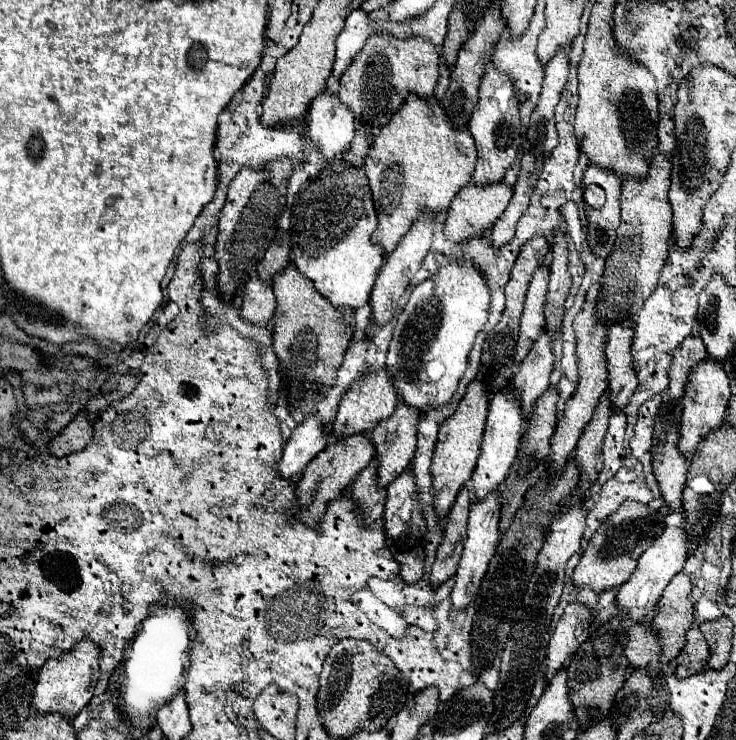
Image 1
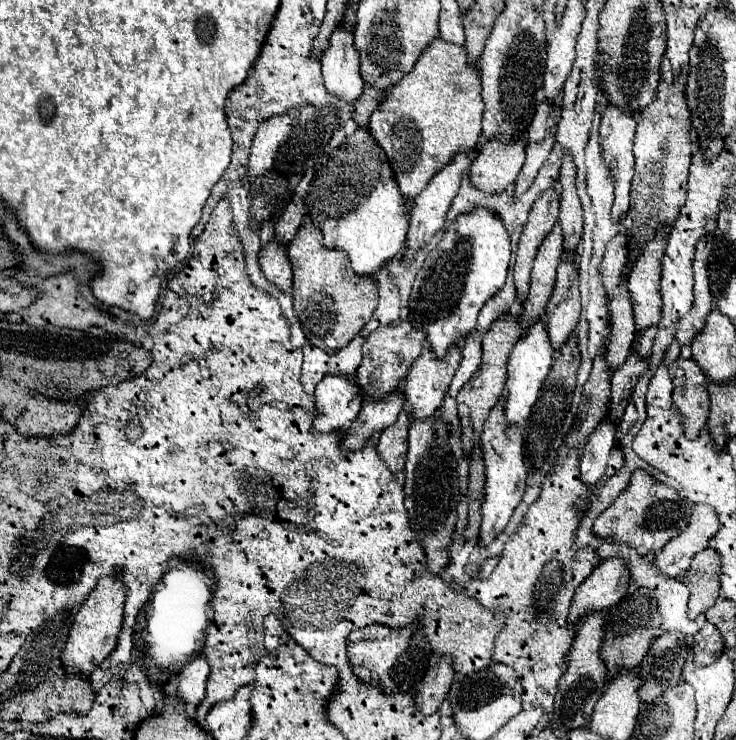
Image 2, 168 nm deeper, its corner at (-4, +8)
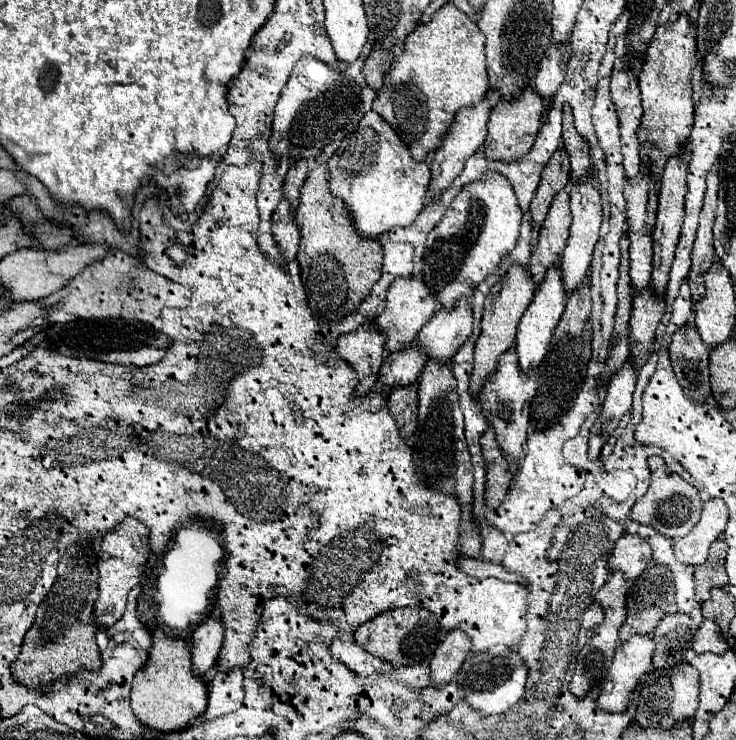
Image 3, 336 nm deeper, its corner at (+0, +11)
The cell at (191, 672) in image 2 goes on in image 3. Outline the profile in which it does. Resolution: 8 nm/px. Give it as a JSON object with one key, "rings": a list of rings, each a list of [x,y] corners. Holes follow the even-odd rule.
{"rings":[[[209,615],[205,623],[201,623],[191,635],[191,653],[193,653],[193,669],[201,675],[207,673],[217,663],[219,649],[223,645],[225,625],[221,625],[219,617]]]}

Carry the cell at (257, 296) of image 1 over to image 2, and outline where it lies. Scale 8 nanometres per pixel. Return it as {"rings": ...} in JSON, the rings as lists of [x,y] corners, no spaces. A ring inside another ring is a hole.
{"rings":[[[269,240],[259,252],[259,268],[263,276],[281,292],[287,292],[291,288],[293,274],[287,258],[287,248],[281,248],[281,244],[277,244],[275,240]]]}

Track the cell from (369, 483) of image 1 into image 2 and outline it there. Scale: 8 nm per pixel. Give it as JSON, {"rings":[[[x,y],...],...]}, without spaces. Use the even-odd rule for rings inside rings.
{"rings":[[[401,412],[397,422],[387,430],[383,430],[377,440],[377,450],[381,460],[395,476],[403,472],[405,454],[407,454],[407,430],[409,430],[409,420],[407,414]]]}

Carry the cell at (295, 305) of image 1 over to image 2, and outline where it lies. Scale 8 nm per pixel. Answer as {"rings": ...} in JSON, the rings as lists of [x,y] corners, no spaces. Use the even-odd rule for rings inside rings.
{"rings":[[[303,224],[287,248],[293,266],[293,310],[301,322],[305,338],[313,346],[339,350],[347,346],[377,306],[377,282],[353,274],[343,252],[325,250],[321,232],[313,224]]]}

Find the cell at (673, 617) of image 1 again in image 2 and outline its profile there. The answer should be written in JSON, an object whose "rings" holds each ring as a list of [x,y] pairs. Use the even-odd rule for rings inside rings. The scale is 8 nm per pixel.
{"rings":[[[705,548],[697,556],[693,556],[693,564],[687,568],[681,582],[689,588],[689,610],[687,616],[695,620],[699,614],[703,614],[719,596],[719,580],[717,570],[719,568],[719,556],[715,550]]]}

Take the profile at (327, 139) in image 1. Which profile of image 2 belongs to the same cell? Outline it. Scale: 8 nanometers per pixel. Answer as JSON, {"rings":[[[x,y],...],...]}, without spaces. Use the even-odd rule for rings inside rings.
{"rings":[[[341,22],[341,26],[331,36],[331,46],[321,58],[325,90],[353,106],[363,92],[363,80],[357,68],[359,54],[353,44],[353,34],[349,32],[347,22]]]}

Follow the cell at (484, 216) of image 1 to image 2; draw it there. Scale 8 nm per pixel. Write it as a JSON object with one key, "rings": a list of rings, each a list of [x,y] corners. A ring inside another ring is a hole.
{"rings":[[[521,140],[511,144],[485,142],[469,168],[469,180],[485,194],[501,194],[517,180],[523,162],[525,144]]]}

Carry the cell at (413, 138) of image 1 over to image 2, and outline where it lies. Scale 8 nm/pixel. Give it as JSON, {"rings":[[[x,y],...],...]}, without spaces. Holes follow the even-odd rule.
{"rings":[[[441,38],[433,40],[415,62],[415,68],[387,92],[379,110],[371,114],[369,132],[387,154],[405,208],[411,208],[425,184],[445,168],[457,152],[477,148],[483,106],[479,72],[473,70],[473,66],[469,68],[465,48],[447,44]]]}

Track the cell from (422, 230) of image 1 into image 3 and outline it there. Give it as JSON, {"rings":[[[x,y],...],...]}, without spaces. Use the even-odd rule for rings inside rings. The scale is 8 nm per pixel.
{"rings":[[[489,93],[485,95],[485,99],[473,107],[465,107],[465,109],[459,109],[457,111],[457,117],[449,129],[449,133],[443,137],[443,143],[439,149],[433,151],[433,157],[431,157],[431,171],[433,171],[433,177],[431,177],[431,187],[429,187],[429,195],[431,197],[439,197],[449,185],[451,181],[463,171],[465,167],[465,161],[481,149],[485,137],[487,137],[487,121],[489,121],[489,113],[491,113],[491,105],[489,105]]]}

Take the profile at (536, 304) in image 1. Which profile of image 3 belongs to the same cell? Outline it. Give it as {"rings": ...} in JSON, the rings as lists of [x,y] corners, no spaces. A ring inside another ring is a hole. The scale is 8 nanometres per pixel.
{"rings":[[[561,189],[551,203],[551,209],[539,229],[537,245],[533,247],[533,253],[531,253],[531,275],[535,283],[541,283],[545,277],[545,271],[555,261],[559,261],[567,243],[569,227],[571,227],[569,193]]]}

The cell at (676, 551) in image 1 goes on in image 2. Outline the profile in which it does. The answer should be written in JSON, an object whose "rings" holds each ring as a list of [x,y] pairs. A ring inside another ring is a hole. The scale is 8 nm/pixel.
{"rings":[[[695,504],[687,532],[681,532],[681,536],[669,540],[669,544],[665,544],[665,548],[655,554],[655,568],[659,570],[659,574],[667,578],[683,576],[683,572],[691,564],[693,554],[701,552],[717,530],[719,520],[715,510],[707,504]]]}

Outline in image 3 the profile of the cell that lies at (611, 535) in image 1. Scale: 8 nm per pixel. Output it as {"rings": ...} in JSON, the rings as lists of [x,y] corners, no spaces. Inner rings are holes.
{"rings":[[[649,457],[649,469],[653,475],[649,491],[635,503],[629,517],[633,521],[657,527],[667,537],[685,537],[697,525],[701,517],[703,501],[699,497],[699,491],[691,483],[687,483],[683,477],[673,473],[661,457]]]}

